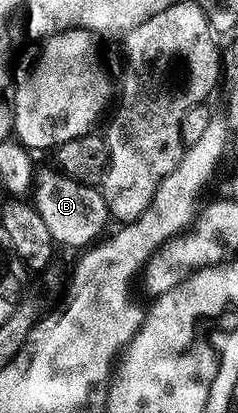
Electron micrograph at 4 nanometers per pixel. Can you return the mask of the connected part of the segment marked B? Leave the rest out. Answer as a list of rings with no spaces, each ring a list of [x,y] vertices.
[[[40,166],[34,172],[33,196],[39,202],[39,216],[45,225],[49,225],[51,238],[58,246],[60,243],[63,247],[86,249],[108,230],[109,212],[105,197],[98,186],[77,181],[62,170],[52,167]]]

